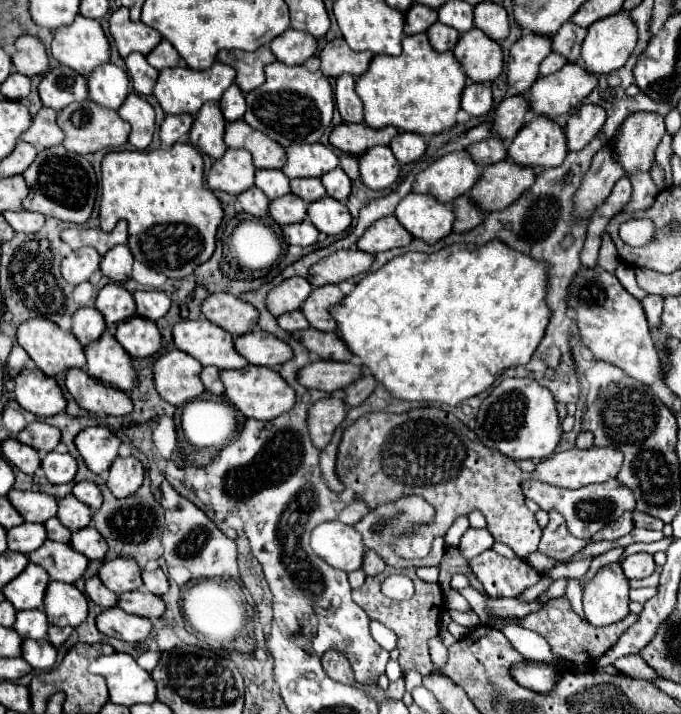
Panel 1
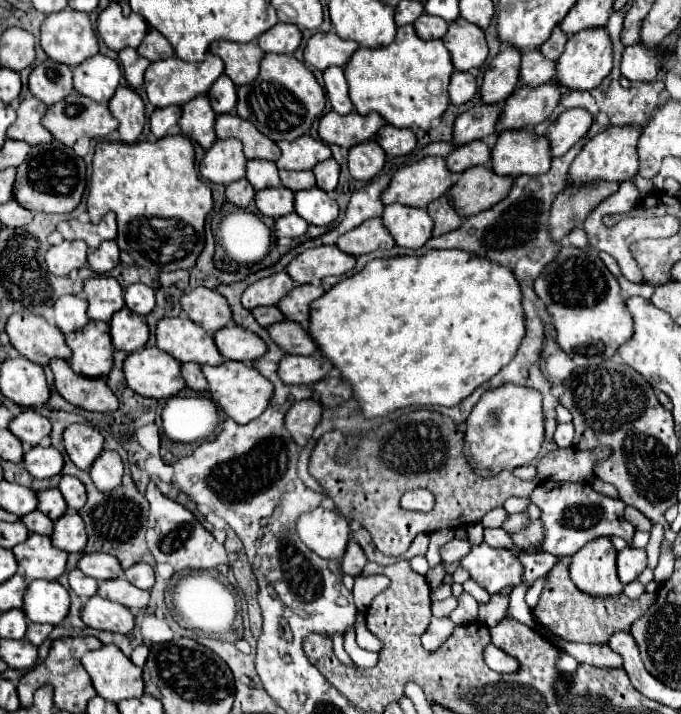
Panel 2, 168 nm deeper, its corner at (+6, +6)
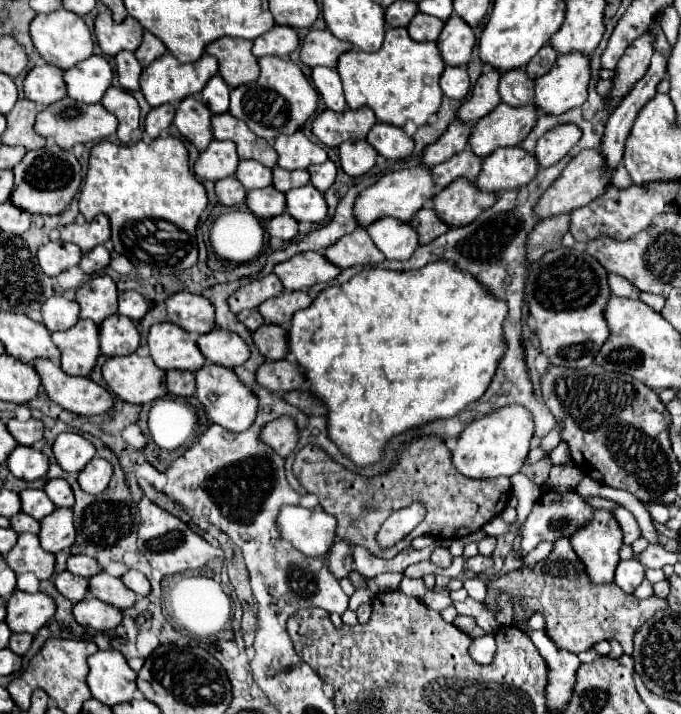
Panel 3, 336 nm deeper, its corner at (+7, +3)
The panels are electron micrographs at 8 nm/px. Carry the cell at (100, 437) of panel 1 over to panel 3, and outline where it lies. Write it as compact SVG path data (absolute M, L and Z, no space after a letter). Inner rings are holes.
M63 432L53 444L53 454L63 470L77 474L95 456L95 446L83 434Z

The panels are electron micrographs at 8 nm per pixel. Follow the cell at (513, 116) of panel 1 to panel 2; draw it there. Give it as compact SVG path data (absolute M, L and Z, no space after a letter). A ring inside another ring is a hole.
M484 103L474 105L472 109L456 117L452 143L460 147L470 141L494 135L498 117L500 117L500 105L484 105Z

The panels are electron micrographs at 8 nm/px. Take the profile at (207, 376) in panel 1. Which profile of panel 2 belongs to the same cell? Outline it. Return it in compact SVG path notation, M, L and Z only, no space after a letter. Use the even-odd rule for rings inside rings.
M182 363L180 371L182 371L182 377L184 377L188 389L198 391L198 393L206 389L206 379L204 379L198 363Z

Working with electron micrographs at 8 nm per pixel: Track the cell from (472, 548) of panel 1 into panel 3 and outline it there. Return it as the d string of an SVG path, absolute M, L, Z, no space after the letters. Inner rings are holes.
M437 546L437 548L433 550L433 554L431 554L431 562L433 562L433 564L437 564L437 566L441 566L441 568L447 568L447 566L451 566L453 556L451 556L449 548Z

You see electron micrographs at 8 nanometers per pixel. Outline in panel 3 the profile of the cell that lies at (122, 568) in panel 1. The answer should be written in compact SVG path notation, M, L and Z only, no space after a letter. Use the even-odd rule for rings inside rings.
M75 554L67 560L67 570L73 572L75 576L83 576L83 578L91 578L101 572L97 560L93 560L91 556L81 556L81 554Z

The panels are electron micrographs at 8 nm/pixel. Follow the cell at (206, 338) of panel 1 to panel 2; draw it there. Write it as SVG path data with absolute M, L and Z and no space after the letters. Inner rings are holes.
M164 317L156 327L156 347L174 355L180 363L194 361L200 365L220 365L224 357L218 353L214 339L188 317Z

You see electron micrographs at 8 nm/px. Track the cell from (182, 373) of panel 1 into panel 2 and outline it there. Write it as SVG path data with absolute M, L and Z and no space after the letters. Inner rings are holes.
M144 347L140 351L126 355L126 359L124 359L124 379L126 379L126 385L134 393L138 393L142 397L150 397L150 399L170 399L186 387L184 379L180 375L180 363L172 355L160 351L158 347Z

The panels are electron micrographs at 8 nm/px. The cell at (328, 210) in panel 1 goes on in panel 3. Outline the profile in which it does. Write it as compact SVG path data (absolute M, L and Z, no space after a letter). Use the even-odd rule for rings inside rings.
M311 184L289 190L287 194L287 212L297 220L297 222L323 222L327 218L327 202L319 190L315 190Z

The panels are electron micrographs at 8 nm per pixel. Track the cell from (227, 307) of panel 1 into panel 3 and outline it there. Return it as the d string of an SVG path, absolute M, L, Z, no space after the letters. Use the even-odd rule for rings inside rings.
M177 292L167 298L169 320L177 326L183 326L195 336L203 336L209 330L215 330L215 306L199 294Z

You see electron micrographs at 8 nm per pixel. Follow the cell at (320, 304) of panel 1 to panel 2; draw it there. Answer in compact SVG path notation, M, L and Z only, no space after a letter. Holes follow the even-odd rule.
M298 285L294 287L282 301L276 303L276 307L282 311L282 315L290 321L296 321L302 327L308 327L310 317L310 303L322 295L322 287L318 285Z

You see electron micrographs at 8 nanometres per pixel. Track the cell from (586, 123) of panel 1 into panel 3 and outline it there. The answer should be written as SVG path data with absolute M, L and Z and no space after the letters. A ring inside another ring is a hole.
M559 124L551 130L547 130L535 148L535 156L537 162L547 168L557 164L557 160L561 160L581 138L581 128L575 124Z

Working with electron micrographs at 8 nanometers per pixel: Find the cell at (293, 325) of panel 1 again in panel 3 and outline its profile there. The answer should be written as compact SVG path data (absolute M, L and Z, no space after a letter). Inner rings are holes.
M243 310L237 314L237 318L249 328L249 330L257 330L259 326L265 324L265 318L261 314L257 314L257 310Z

